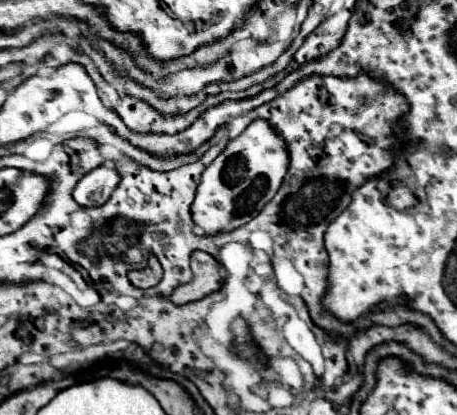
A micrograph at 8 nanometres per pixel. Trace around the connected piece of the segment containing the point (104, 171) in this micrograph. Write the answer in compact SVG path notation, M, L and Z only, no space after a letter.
M100 165L78 181L72 195L84 207L98 207L110 199L110 195L118 187L118 181L120 181L120 175L114 167Z

